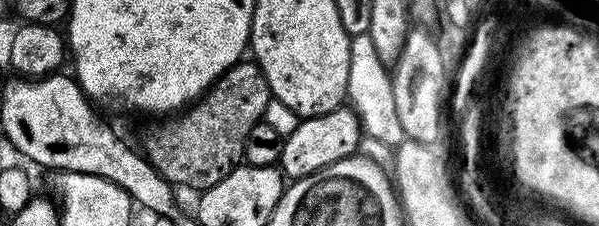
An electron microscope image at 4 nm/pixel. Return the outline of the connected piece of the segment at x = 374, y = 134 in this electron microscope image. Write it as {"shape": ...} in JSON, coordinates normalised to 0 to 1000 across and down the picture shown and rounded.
{"shape":[[[614,146],[588,159],[583,217],[581,385],[578,425],[598,504],[604,575],[613,606],[659,659],[676,615],[671,549],[659,478],[654,345],[626,226]]]}

